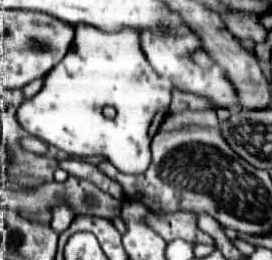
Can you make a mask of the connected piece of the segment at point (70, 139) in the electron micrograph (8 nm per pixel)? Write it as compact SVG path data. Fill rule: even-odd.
M80 23L68 55L44 77L44 87L40 93L32 99L26 99L18 107L16 119L24 131L72 157L102 155L118 171L140 175L150 165L150 141L170 111L172 89L172 81L156 75L144 51L140 49L140 31L132 31L130 27L124 27L124 31L100 31L98 27ZM104 105L112 105L118 111L114 119L106 119L102 115Z

